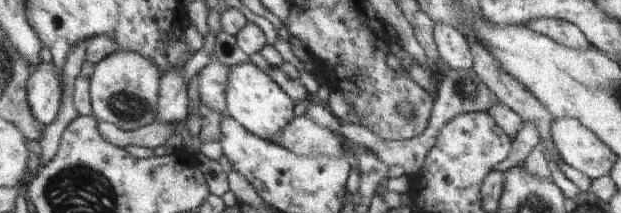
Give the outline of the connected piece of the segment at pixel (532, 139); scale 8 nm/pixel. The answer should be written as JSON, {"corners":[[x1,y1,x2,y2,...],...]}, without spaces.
{"corners":[[524,122,522,129,510,143,509,156,496,164,493,170,504,173,516,165,522,165,533,147,539,146,540,143,540,132,536,122]]}

